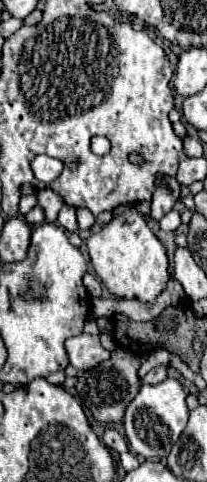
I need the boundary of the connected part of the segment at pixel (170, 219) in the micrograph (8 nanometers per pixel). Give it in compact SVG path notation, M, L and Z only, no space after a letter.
M169 211L161 221L159 221L160 228L167 232L174 232L179 225L181 225L181 217L179 217L179 211Z

